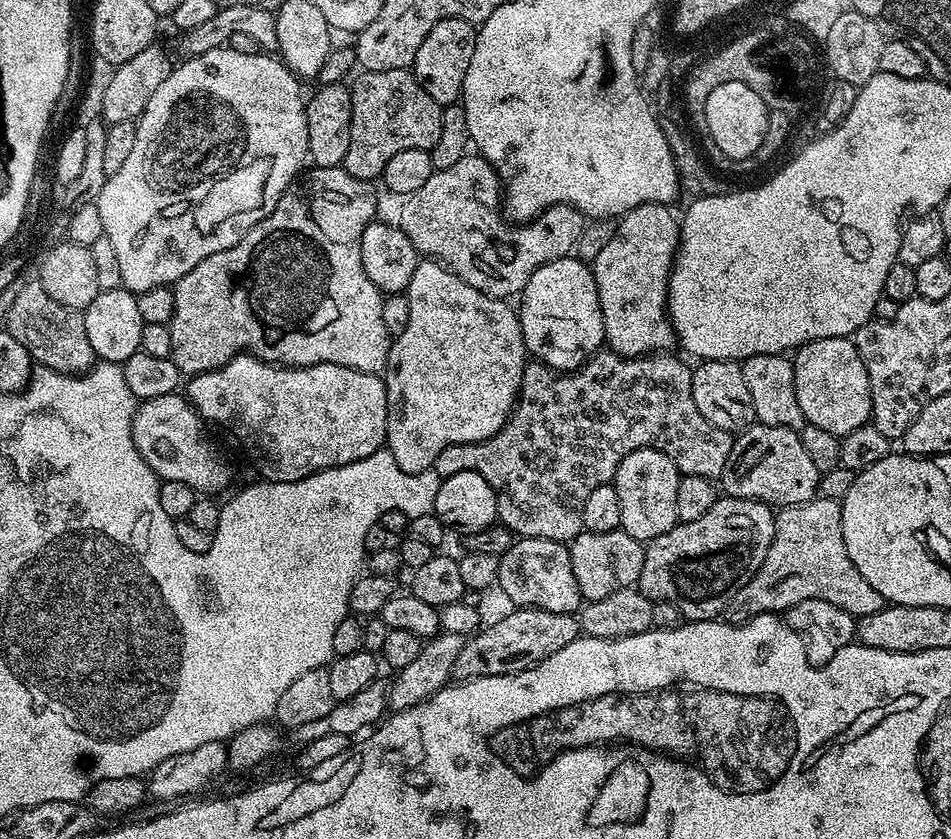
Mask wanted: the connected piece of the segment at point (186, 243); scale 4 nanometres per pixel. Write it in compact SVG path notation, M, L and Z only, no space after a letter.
M227 46L212 49L197 56L189 56L180 63L182 64L177 63L171 69L166 80L149 98L136 126L134 151L128 155L126 162L122 162L122 166L118 166L116 172L105 179L94 201L98 206L98 214L102 214L104 236L110 238L111 244L114 245L114 255L118 258L118 270L122 270L121 285L133 294L139 294L151 288L175 285L176 281L181 280L190 270L194 270L198 262L210 258L210 254L218 254L218 250L226 250L234 246L255 224L262 222L262 218L271 214L276 203L282 198L282 194L297 179L298 173L306 164L308 154L306 96L300 93L301 81L288 69L287 64L272 54L259 56L238 54L238 50L230 50Z

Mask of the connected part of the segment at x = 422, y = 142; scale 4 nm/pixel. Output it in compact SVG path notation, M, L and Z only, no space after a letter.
M409 69L361 71L359 75L350 84L350 150L346 150L342 167L354 174L354 178L372 182L375 176L376 179L383 177L386 162L390 162L398 150L430 150L434 142L438 142L438 134L442 134L444 109L441 104L434 102L434 98L430 98L430 94L426 94L426 90L422 90L420 81Z

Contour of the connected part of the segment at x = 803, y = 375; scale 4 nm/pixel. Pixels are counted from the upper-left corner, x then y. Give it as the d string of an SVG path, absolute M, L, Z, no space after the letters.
M835 336L800 345L795 349L792 369L798 406L802 406L807 423L822 426L822 430L830 430L835 436L842 437L871 421L870 378L851 339Z

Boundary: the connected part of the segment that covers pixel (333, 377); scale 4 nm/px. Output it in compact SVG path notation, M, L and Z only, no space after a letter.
M241 354L232 359L229 364L221 366L221 368L201 372L200 375L191 377L187 384L188 392L186 391L186 396L187 399L191 400L193 408L204 417L205 421L212 423L213 420L214 423L229 428L240 439L241 446L248 451L253 466L264 475L261 477L265 481L274 484L278 482L298 482L327 468L337 468L338 466L346 466L350 462L364 460L366 457L381 451L382 445L385 443L388 399L386 398L383 379L371 372L360 372L357 368L343 368L337 364L315 364L309 368L289 368L279 364L269 364L268 361L259 360L258 357L251 354Z

